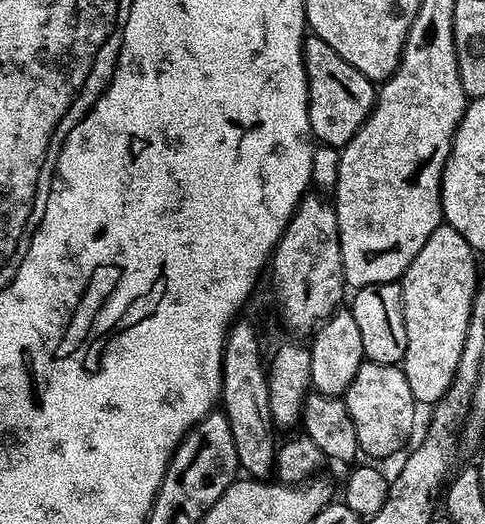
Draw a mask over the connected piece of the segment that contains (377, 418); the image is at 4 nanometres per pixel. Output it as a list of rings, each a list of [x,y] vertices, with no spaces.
[[[362,363],[359,373],[355,373],[355,381],[344,393],[347,413],[351,413],[351,421],[355,421],[355,437],[360,454],[370,455],[370,460],[389,459],[413,435],[413,422],[417,419],[418,400],[413,397],[411,385],[407,385],[407,377],[400,366],[391,363]]]

